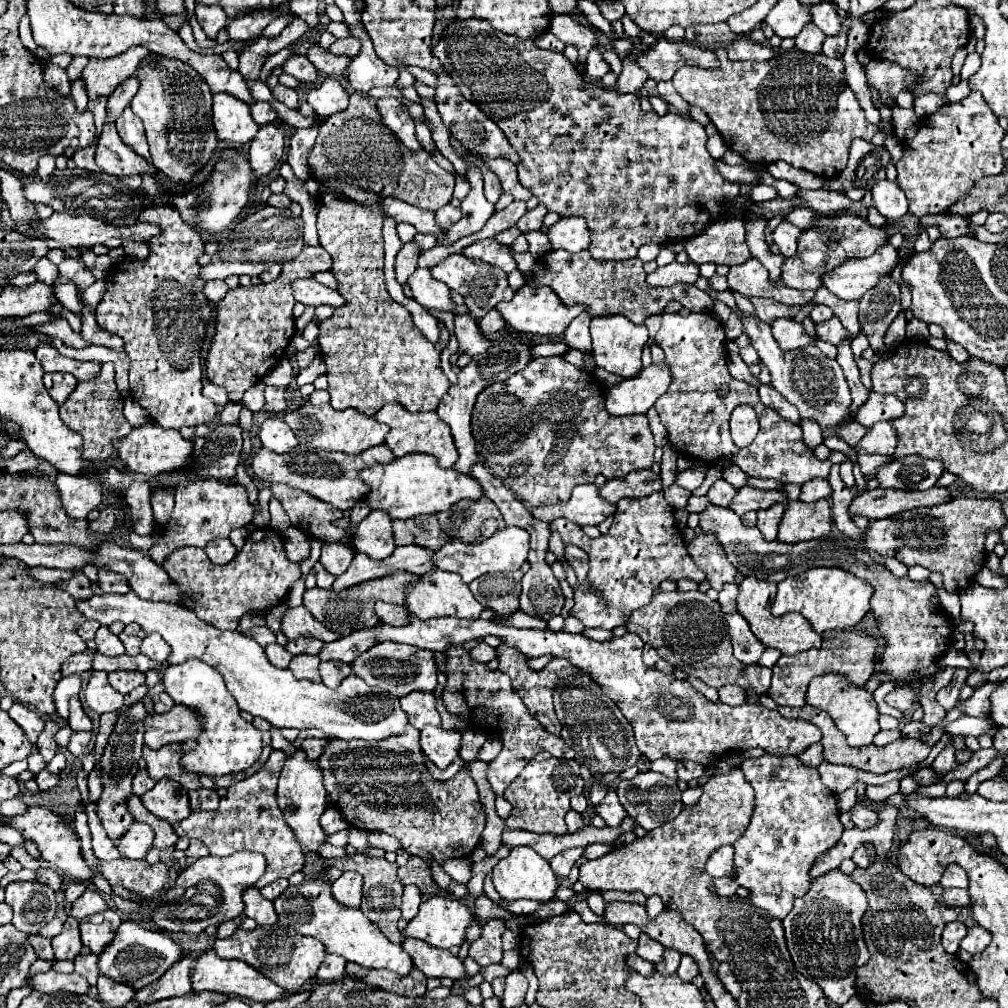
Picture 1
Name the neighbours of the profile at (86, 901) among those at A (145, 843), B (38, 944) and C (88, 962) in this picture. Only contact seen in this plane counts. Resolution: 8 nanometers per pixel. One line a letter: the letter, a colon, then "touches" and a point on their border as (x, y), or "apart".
A: apart
B: apart
C: apart

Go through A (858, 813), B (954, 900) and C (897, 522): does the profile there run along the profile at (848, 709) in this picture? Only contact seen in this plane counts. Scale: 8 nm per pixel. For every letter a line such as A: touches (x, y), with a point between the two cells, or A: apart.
A: apart
B: apart
C: apart

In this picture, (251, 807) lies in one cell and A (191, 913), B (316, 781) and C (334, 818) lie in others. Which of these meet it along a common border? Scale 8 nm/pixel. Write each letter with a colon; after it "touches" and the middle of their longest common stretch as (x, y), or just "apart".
A: touches (245, 850)
B: touches (282, 811)
C: apart

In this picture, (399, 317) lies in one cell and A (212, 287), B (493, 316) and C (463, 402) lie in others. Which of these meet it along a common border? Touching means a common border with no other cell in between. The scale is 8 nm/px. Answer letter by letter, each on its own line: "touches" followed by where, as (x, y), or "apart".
A: apart
B: apart
C: touches (443, 396)

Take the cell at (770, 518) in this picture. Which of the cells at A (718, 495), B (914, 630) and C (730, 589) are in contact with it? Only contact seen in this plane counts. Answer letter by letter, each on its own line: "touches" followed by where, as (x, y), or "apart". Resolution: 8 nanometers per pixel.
A: apart
B: touches (762, 535)
C: apart

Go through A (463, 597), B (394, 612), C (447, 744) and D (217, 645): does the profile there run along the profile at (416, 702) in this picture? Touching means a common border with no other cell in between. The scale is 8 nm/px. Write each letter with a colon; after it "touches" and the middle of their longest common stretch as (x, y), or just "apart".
A: apart
B: apart
C: touches (430, 724)
D: touches (403, 711)

